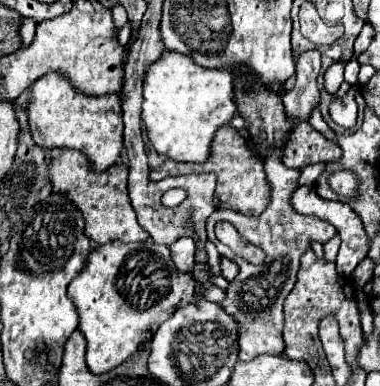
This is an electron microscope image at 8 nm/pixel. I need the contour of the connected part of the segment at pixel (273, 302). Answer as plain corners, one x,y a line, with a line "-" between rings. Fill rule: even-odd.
276,150
274,154
268,154
264,160
266,180
270,184
270,204
260,216
244,216
234,210
214,210
206,220
206,232
208,240
214,242
218,252
226,256
228,260
236,262
240,272
226,288
226,298
220,302
222,310
230,314
238,324
238,358
240,360
252,360
260,354
272,354
278,356
284,352
284,340
282,340
282,326
284,326
284,300
292,292
296,282
296,272
300,266
300,256
310,248
312,240
326,242
332,236
336,236
336,228
320,218
314,216
302,216
290,206
290,194
298,188
298,176
300,170
290,170
282,164
282,150
-
218,220
228,220
248,242
258,244
266,252
266,260
262,266
252,266
240,256
236,256
228,246
220,244
214,236
214,224

